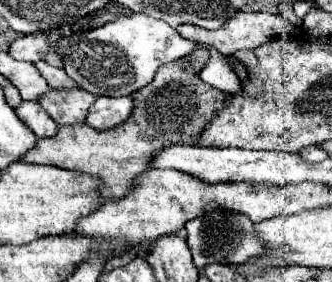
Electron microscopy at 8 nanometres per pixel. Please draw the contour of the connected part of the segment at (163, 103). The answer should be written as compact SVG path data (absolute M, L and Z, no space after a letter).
M181 58L181 62L163 64L155 78L139 92L133 92L131 98L133 114L117 128L95 130L87 124L81 124L81 128L61 126L57 136L39 138L37 146L29 150L23 160L93 174L103 182L103 196L123 198L131 192L135 178L151 170L151 160L157 152L175 144L199 146L201 132L213 114L225 108L227 96L219 88L205 84L199 78L199 72L195 72L193 66L185 64L185 58Z

